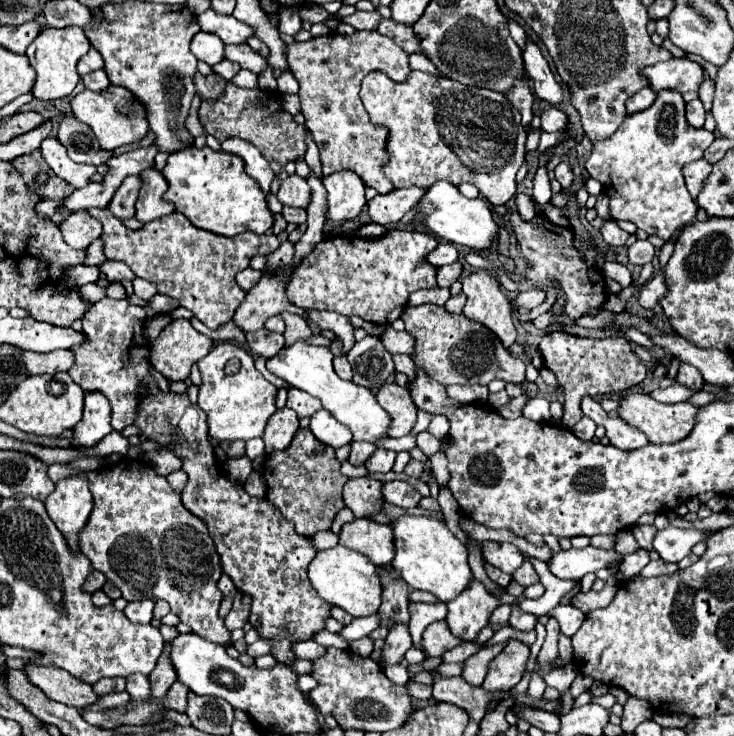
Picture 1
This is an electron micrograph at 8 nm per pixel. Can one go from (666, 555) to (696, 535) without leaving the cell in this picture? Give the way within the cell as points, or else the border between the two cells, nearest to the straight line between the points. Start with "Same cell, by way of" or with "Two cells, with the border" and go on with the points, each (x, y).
Same cell, by way of (681, 543)

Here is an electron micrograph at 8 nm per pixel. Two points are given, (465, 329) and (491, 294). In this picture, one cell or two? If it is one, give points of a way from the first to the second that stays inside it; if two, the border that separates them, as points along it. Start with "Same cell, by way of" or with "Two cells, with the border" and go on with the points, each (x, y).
Two cells, with the border (463, 313), (470, 320), (490, 328), (502, 341), (507, 352), (513, 358), (522, 360), (526, 365)

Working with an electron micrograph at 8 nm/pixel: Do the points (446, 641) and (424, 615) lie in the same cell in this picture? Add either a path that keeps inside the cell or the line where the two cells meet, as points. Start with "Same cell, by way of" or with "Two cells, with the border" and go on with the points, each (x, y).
Two cells, with the border (421, 649), (424, 630), (434, 622), (445, 620)

